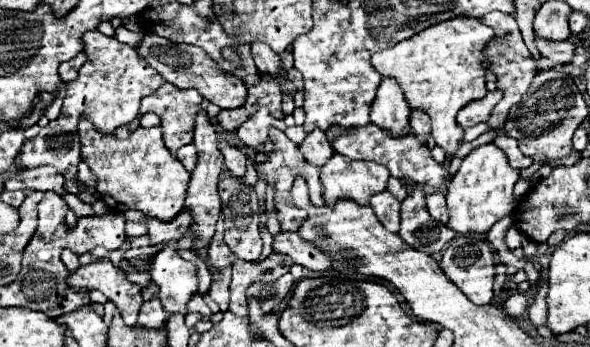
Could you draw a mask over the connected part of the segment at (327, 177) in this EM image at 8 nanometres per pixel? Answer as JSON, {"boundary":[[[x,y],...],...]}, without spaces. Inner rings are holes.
{"boundary":[[[338,152],[326,166],[322,166],[320,174],[324,198],[330,206],[338,200],[354,200],[360,206],[366,206],[370,204],[370,196],[386,190],[388,178],[390,174],[386,166],[364,160],[348,160]]]}

